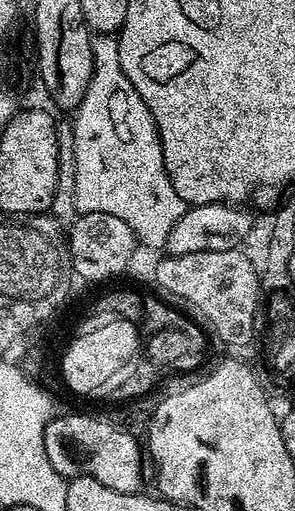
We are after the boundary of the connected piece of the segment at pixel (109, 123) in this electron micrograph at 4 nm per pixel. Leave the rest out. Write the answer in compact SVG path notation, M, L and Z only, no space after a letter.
M101 33L92 38L92 74L82 103L74 111L76 122L72 125L72 157L76 160L76 174L72 177L72 193L76 196L80 213L115 215L134 231L141 246L163 250L168 244L172 228L182 219L186 208L184 201L174 191L170 175L166 175L160 133L154 119L134 83L126 79L122 71L122 59L118 59L119 40L111 33Z

